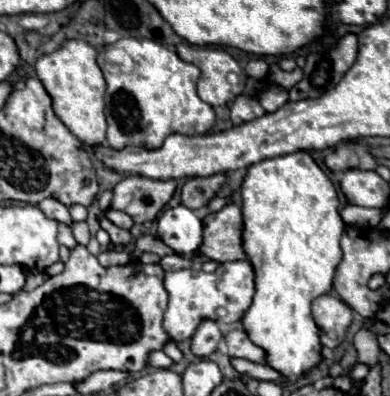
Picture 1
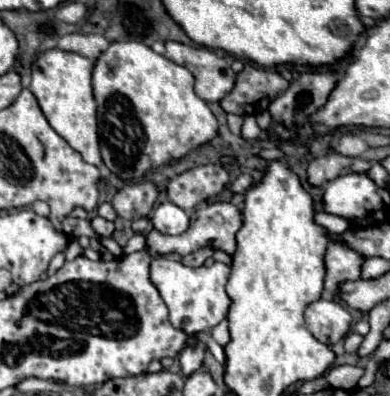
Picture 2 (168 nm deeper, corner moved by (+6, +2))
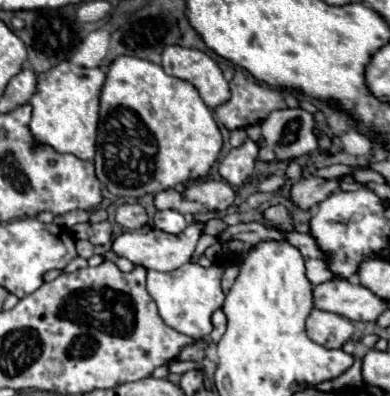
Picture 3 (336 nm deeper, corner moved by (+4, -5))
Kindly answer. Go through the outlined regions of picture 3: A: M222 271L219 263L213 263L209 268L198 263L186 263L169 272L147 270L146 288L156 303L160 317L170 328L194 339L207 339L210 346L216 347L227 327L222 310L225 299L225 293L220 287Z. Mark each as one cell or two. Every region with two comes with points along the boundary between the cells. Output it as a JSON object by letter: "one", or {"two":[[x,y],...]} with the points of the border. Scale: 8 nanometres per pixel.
{"A":{"two":[[221,309],[219,308],[211,316],[213,327],[207,336],[208,339]]}}

